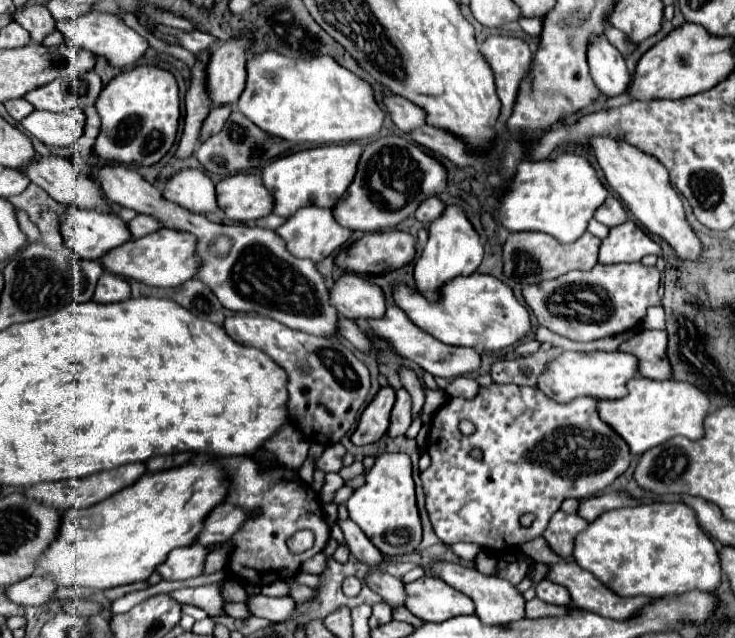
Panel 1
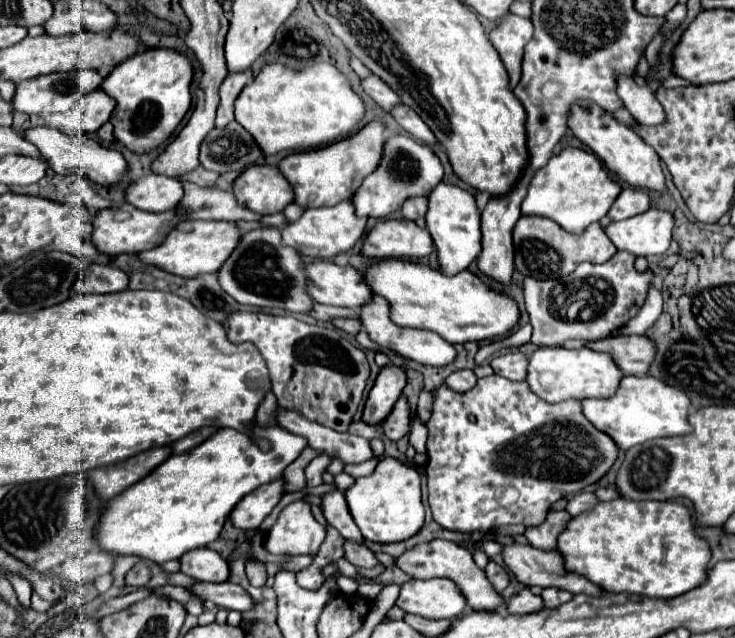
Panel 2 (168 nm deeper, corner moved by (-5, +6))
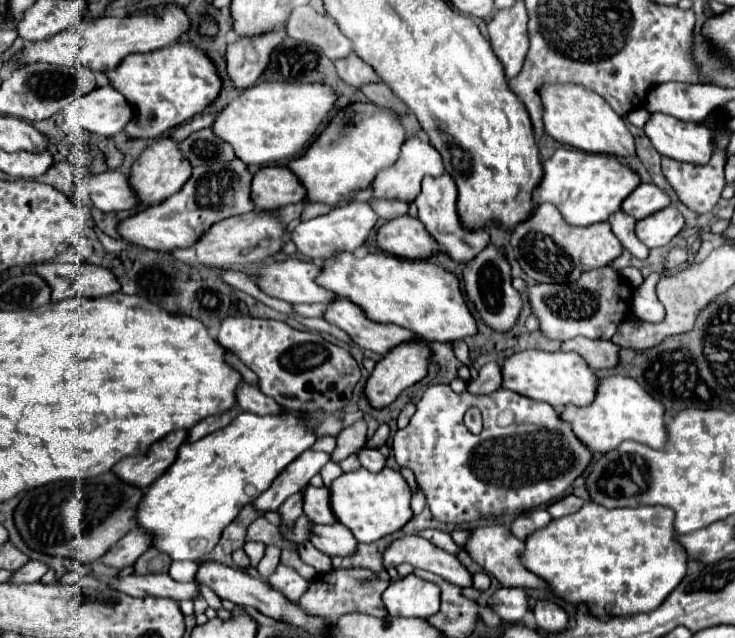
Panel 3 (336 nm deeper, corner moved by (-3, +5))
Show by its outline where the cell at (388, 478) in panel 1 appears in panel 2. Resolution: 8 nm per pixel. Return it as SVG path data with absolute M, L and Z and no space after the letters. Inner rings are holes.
M395 457L379 459L375 471L367 477L359 477L353 487L345 491L349 511L367 541L397 543L419 533L425 523L419 475L411 465Z

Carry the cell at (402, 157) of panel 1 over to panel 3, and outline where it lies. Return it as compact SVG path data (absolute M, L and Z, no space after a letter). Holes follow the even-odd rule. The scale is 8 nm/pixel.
M409 138L403 148L401 154L397 158L397 162L385 170L381 170L381 174L377 174L373 186L373 198L393 198L393 200L401 200L401 202L413 202L421 190L421 180L423 176L439 176L443 172L443 164L439 160L439 152L421 138Z

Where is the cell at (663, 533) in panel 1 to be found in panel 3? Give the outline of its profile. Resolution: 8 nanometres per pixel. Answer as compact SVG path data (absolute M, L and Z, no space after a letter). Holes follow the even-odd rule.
M587 502L577 514L551 520L545 528L529 534L525 540L525 550L519 558L529 572L547 584L547 590L553 596L573 606L585 604L591 610L589 614L595 614L597 618L651 612L675 590L687 572L687 554L675 542L673 520L675 512L661 506L609 510L595 502Z

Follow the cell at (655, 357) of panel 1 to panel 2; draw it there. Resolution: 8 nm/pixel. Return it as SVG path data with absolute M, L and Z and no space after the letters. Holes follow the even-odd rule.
M621 335L589 343L595 351L607 351L615 357L625 375L645 375L655 359L655 341L647 335Z

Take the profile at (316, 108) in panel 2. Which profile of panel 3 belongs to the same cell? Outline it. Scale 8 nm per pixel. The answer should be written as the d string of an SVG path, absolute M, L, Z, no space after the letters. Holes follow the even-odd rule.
M263 82L233 98L215 118L211 130L223 142L233 146L237 158L245 164L267 166L285 158L299 156L317 136L317 126L333 108L337 96L325 84Z

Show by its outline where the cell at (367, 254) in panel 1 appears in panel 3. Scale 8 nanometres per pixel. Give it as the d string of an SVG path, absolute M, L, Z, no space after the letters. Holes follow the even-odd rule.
M409 214L383 224L377 232L377 242L385 252L409 260L425 260L439 252L439 244L425 226Z

